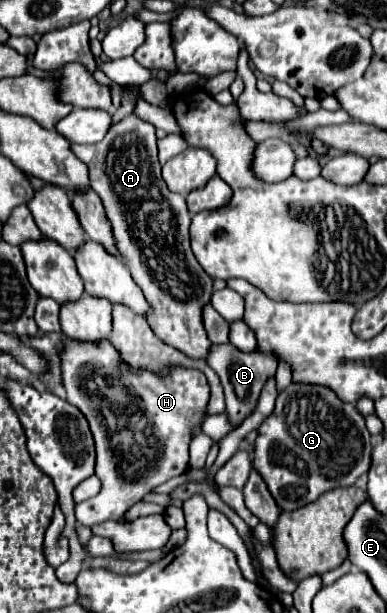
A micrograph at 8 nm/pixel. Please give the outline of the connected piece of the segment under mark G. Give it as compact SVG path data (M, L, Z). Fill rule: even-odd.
M295 385L287 387L277 397L273 415L269 415L259 427L259 437L255 441L255 459L253 467L265 479L273 499L283 511L295 511L307 503L313 503L321 493L327 493L337 487L351 487L357 477L367 473L371 463L371 435L365 427L363 415L349 403L343 403L327 391L327 387L307 387Z

